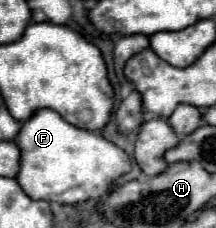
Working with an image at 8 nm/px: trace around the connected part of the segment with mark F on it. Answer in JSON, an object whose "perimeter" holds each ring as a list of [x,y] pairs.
{"perimeter":[[[38,110],[28,122],[24,122],[16,136],[16,144],[22,152],[16,180],[32,200],[72,206],[82,204],[90,198],[108,194],[114,180],[132,168],[130,156],[122,148],[108,142],[100,134],[72,126],[54,110]]]}

